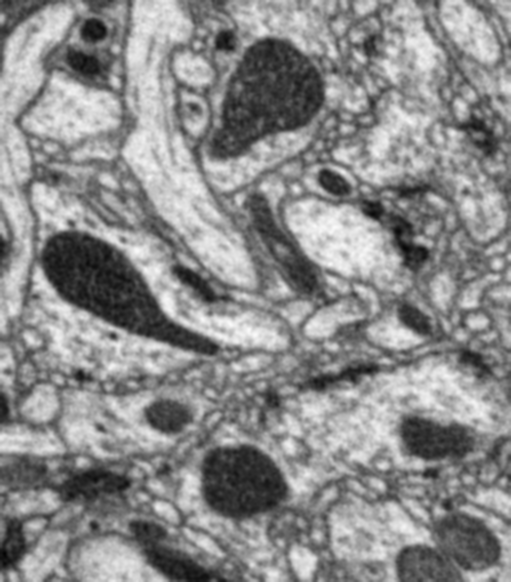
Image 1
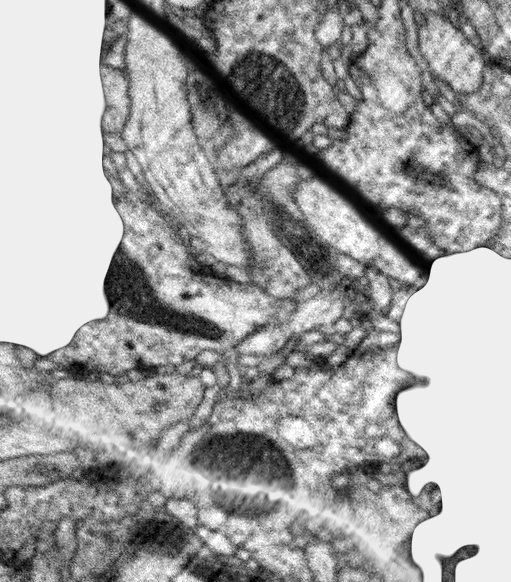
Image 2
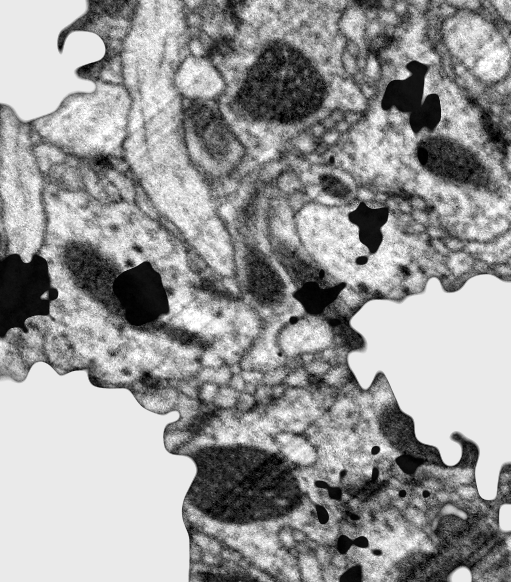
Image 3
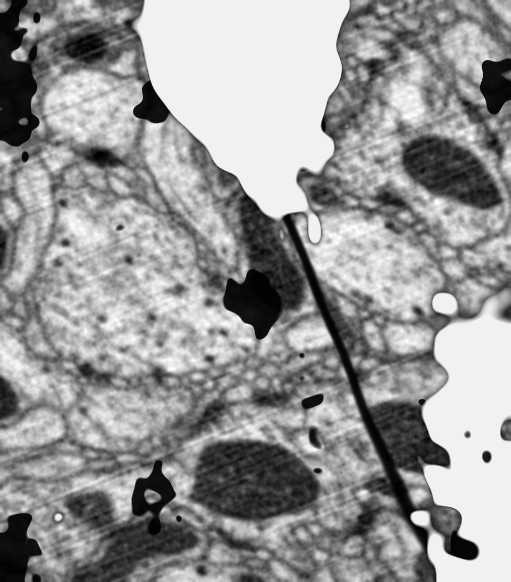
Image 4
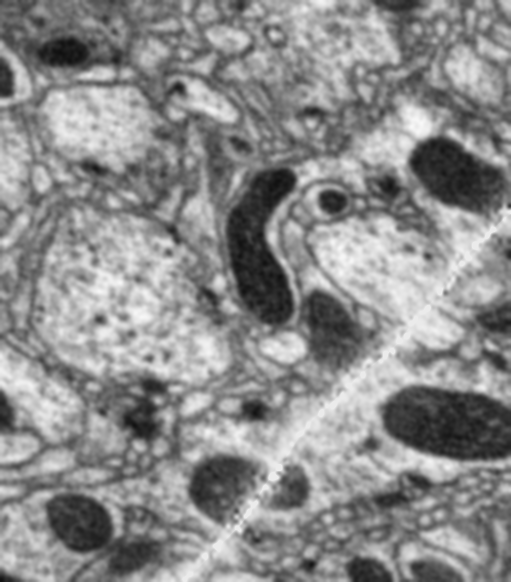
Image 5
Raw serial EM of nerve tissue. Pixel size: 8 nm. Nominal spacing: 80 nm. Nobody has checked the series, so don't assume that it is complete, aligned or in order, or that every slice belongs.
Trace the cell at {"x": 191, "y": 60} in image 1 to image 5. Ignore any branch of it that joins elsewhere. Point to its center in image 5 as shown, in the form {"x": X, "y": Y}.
{"x": 191, "y": 92}

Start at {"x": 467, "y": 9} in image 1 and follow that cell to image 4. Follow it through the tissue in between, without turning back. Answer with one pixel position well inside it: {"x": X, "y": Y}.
{"x": 471, "y": 53}

